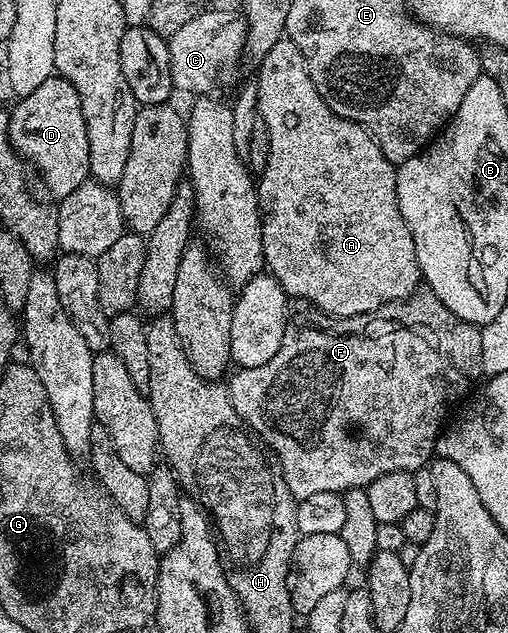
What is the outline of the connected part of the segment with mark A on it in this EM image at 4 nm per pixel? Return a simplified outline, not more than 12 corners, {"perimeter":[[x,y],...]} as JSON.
{"perimeter":[[258,62],[263,263],[329,317],[421,285],[396,166]]}

